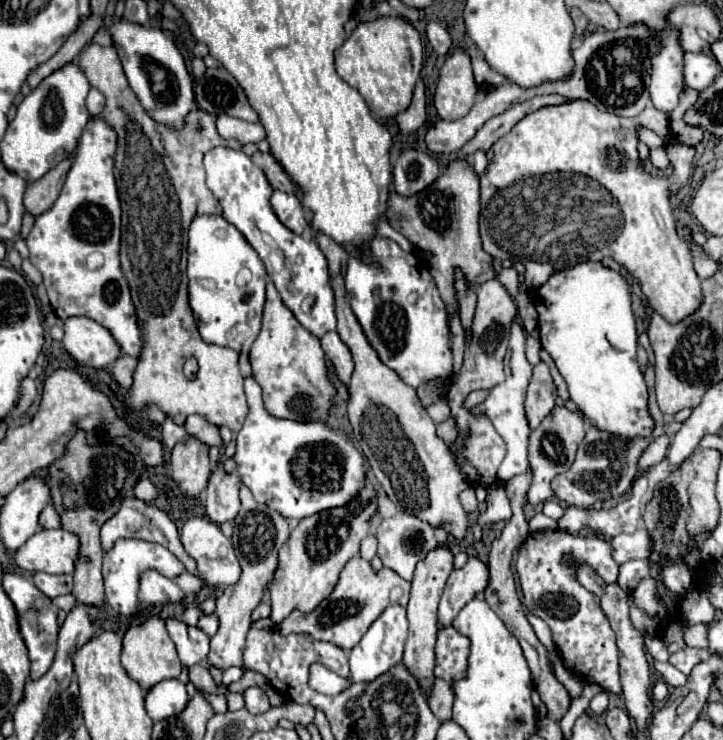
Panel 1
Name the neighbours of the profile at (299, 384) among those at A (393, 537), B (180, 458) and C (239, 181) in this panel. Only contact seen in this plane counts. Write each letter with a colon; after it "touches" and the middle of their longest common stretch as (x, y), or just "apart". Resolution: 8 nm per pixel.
A: apart
B: apart
C: touches (291, 310)

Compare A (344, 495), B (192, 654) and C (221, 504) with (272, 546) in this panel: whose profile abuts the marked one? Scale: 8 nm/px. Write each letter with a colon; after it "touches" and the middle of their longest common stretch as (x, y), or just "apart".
A: touches (266, 504)
B: touches (208, 650)
C: touches (240, 503)

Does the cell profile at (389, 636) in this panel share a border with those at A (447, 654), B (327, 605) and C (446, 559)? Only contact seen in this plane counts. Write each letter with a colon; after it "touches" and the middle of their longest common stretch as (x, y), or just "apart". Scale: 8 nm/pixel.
A: apart
B: touches (374, 620)
C: touches (407, 633)

